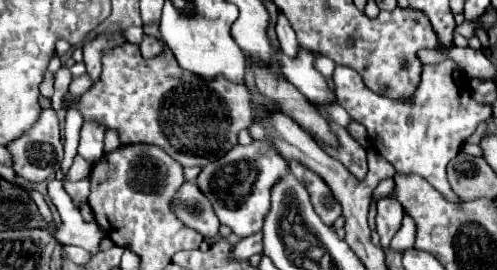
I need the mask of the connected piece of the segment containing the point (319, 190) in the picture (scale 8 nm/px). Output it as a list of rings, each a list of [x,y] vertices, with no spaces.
[[[296,160],[290,161],[290,169],[293,174],[296,175],[297,179],[308,188],[316,214],[322,218],[322,222],[324,222],[326,226],[332,226],[334,220],[342,214],[342,206],[340,206],[338,200],[332,196],[332,192],[330,192],[330,188],[326,186],[326,182],[324,182],[318,174],[310,172],[304,164]]]

